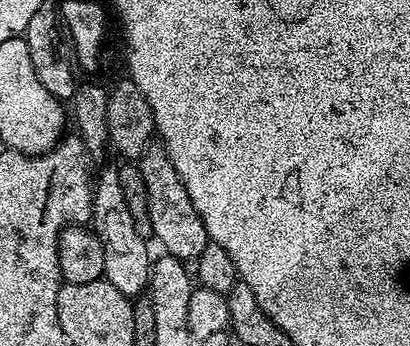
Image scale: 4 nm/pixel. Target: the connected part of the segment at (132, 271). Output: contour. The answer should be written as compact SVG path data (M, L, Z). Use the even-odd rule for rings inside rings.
M115 166L104 167L101 171L98 171L92 192L92 218L90 223L96 232L96 236L102 241L102 253L106 253L104 278L123 295L139 296L148 286L148 272L150 270L148 246L150 246L150 243L149 240L140 236L138 229L134 229L134 217L126 205L125 190L122 189L120 172Z

